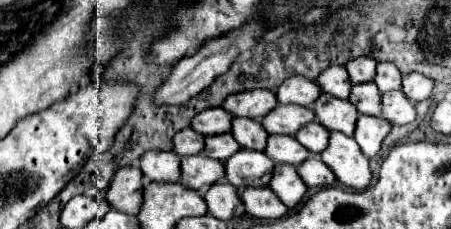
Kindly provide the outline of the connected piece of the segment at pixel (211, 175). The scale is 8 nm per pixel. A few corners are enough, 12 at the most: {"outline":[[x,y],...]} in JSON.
{"outline":[[204,154],[182,158],[182,184],[204,192],[224,164]]}

